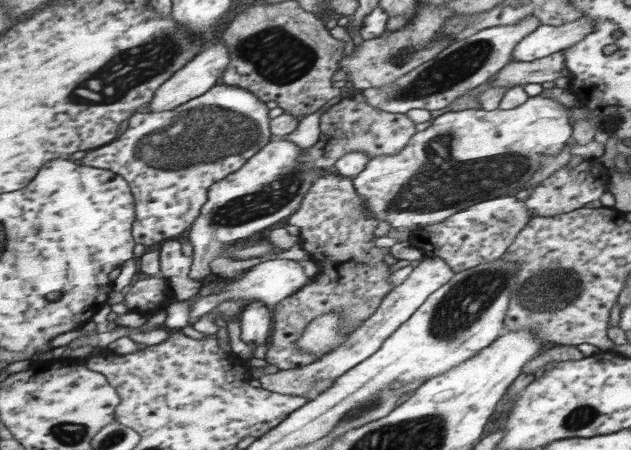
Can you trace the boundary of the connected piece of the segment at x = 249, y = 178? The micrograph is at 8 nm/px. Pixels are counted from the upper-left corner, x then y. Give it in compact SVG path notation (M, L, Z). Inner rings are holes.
M275 140L243 168L243 172L235 171L235 176L227 175L227 180L218 180L215 188L211 188L211 200L207 200L207 208L203 208L203 216L195 219L190 228L188 241L194 248L189 278L201 282L211 273L209 264L217 258L229 244L205 242L205 236L221 236L223 240L239 240L263 232L265 228L290 217L301 206L305 194L318 179L312 165L303 164L302 157L306 150L295 145L293 141Z

